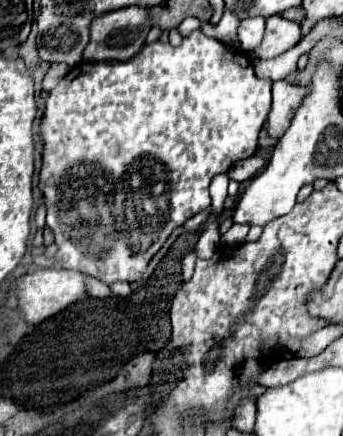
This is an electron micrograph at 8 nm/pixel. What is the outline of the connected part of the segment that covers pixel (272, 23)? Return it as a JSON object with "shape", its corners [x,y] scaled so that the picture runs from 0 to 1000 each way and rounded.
{"shape":[[[787,37],[776,46],[776,78],[764,101],[735,115],[758,133],[805,133],[834,115],[857,110],[880,92],[880,64],[857,46],[834,46],[822,37]]]}

